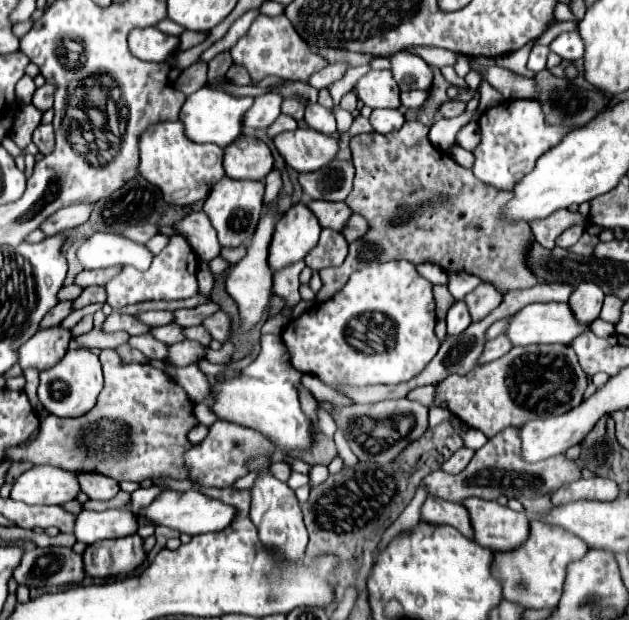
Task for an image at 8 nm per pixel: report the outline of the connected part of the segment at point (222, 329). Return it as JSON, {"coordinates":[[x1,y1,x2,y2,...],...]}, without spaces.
{"coordinates":[[218,311,212,317,208,317,204,321,204,327,208,327,208,331,212,333,212,337,216,341,220,341,220,343,230,341,230,337,232,337,232,319,224,311]]}

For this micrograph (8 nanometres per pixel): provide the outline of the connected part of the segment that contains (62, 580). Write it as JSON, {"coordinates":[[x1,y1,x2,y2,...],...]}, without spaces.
{"coordinates":[[36,547,24,553,18,569,14,569,14,579,30,589,80,583,84,577,84,559,70,547]]}

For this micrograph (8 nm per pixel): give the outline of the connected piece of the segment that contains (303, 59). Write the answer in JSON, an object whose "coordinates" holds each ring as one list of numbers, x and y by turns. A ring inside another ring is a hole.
{"coordinates":[[258,15,250,31,238,39,238,43,230,49,230,53,234,63,248,69,250,77,254,79,252,83,260,83,264,77,270,77,270,75,282,81,308,83,312,73,318,73,328,65,328,61,322,55,310,51,310,45,296,33,296,29,292,27,286,15,278,15,278,17]]}

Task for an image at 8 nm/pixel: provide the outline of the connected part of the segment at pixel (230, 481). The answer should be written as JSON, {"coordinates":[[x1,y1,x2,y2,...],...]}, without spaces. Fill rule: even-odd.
{"coordinates":[[218,419,212,427,210,433,206,437,204,443,194,445,188,453,186,453,186,465,190,467,190,479,196,479,198,485,212,485,212,487,230,487,234,485,236,479,244,477,248,473,246,463,250,461,250,457,256,455,272,455,278,447,264,437,262,433,258,433,256,429,250,427,242,427,230,421,222,421]]}

